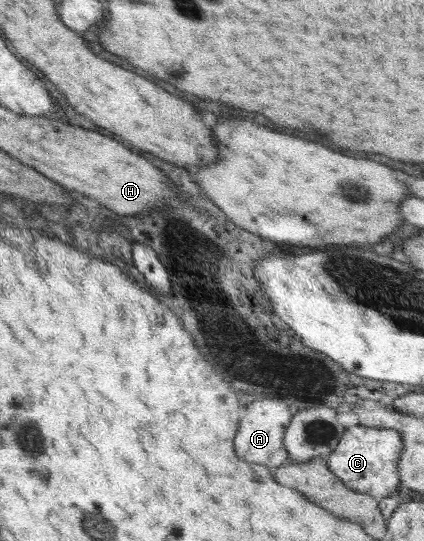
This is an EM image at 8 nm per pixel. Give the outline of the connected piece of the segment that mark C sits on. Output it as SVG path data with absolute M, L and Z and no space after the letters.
M358 424L345 428L336 449L327 457L327 466L346 487L380 499L396 495L399 489L401 482L398 477L398 458L402 455L402 450L404 443L395 429Z

